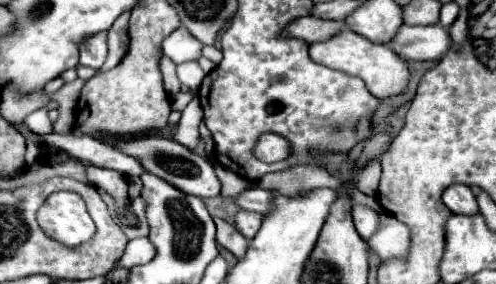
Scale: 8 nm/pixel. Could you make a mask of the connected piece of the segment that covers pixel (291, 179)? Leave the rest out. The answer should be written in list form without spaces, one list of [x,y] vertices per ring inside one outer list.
[[[300,165],[282,173],[264,175],[258,181],[258,187],[264,187],[268,191],[278,191],[280,195],[286,195],[286,197],[298,197],[318,187],[330,187],[338,191],[342,183],[336,177],[332,177],[326,169],[310,169],[310,167]]]

